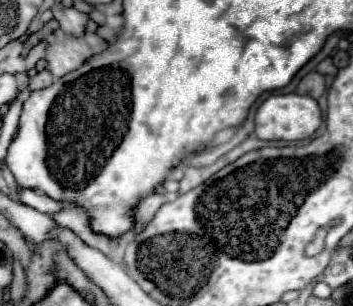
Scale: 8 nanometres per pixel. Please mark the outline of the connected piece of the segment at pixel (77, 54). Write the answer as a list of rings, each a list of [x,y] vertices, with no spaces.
[[[86,33],[84,37],[64,37],[62,41],[54,41],[48,45],[46,61],[48,69],[54,77],[64,77],[66,73],[78,69],[92,55],[102,53],[108,47],[108,41],[98,37],[96,33]]]

